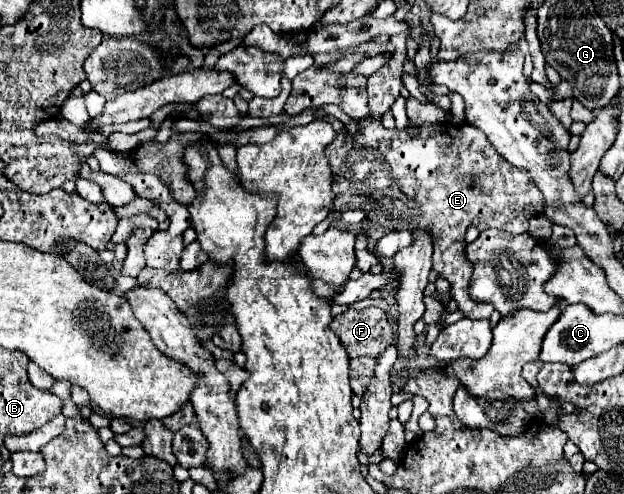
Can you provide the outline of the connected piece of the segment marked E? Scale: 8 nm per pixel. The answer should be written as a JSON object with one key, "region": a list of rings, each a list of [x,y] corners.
{"region":[[[396,46],[394,56],[390,62],[386,62],[382,68],[378,68],[368,78],[368,106],[372,110],[372,118],[360,122],[362,132],[358,136],[342,136],[338,134],[336,140],[326,148],[326,158],[332,166],[334,174],[334,208],[344,212],[350,208],[362,208],[366,212],[366,218],[370,224],[380,226],[384,230],[416,230],[426,228],[434,236],[434,270],[438,276],[446,278],[452,288],[452,300],[458,304],[458,310],[470,318],[470,320],[484,320],[490,318],[494,312],[491,303],[479,303],[470,300],[468,296],[468,282],[470,282],[470,264],[466,264],[464,232],[468,226],[476,226],[478,230],[486,228],[498,228],[510,234],[526,234],[528,232],[528,220],[532,216],[538,216],[544,210],[544,196],[536,188],[536,184],[492,148],[492,144],[486,140],[486,136],[470,126],[448,126],[448,124],[430,124],[422,126],[422,132],[418,138],[410,138],[406,130],[386,130],[380,126],[380,118],[384,112],[388,112],[394,104],[394,100],[400,96],[402,90],[402,66],[406,54],[402,52],[404,46]]]}

